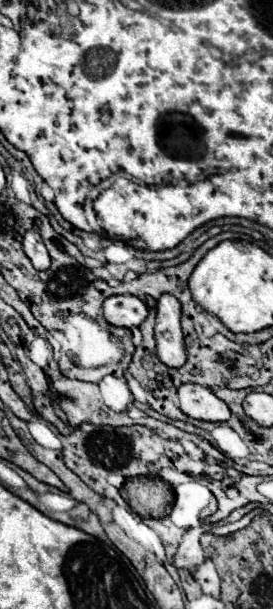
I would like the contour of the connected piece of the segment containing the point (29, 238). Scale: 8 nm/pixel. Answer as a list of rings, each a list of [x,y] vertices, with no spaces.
[[[28,231],[24,235],[22,245],[24,245],[24,253],[28,255],[28,259],[32,261],[32,265],[36,269],[42,271],[42,269],[50,267],[50,255],[48,255],[48,249],[46,249],[46,245],[44,245],[38,231]]]

